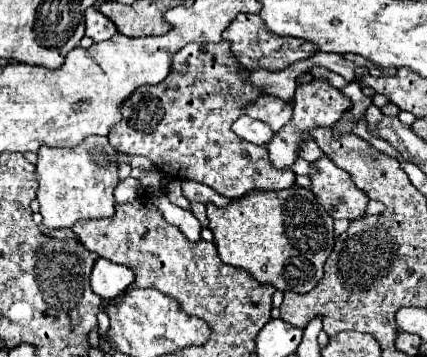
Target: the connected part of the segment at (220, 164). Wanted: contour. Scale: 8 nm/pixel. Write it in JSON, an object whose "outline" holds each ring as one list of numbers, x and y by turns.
{"outline":[[229,42,187,44,173,54,169,76,157,86,137,88,121,104,121,122,111,128,109,144,129,156,151,158,167,176,197,180,227,198,241,198,249,190,285,190,295,184,293,170,281,172,269,162,265,146,235,136,231,124,245,114,245,104,263,94,249,80,249,70,237,64]]}

